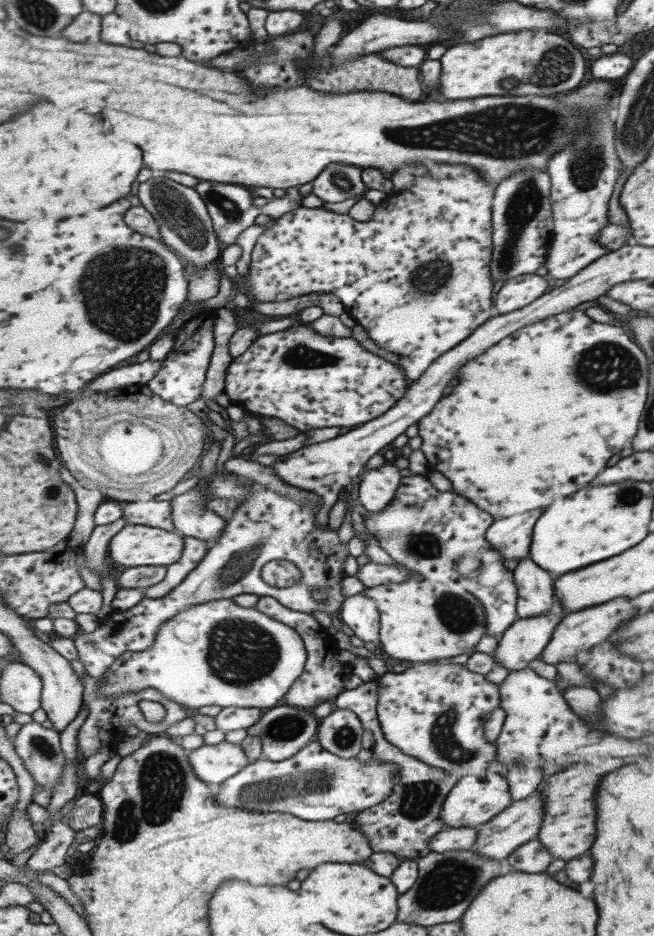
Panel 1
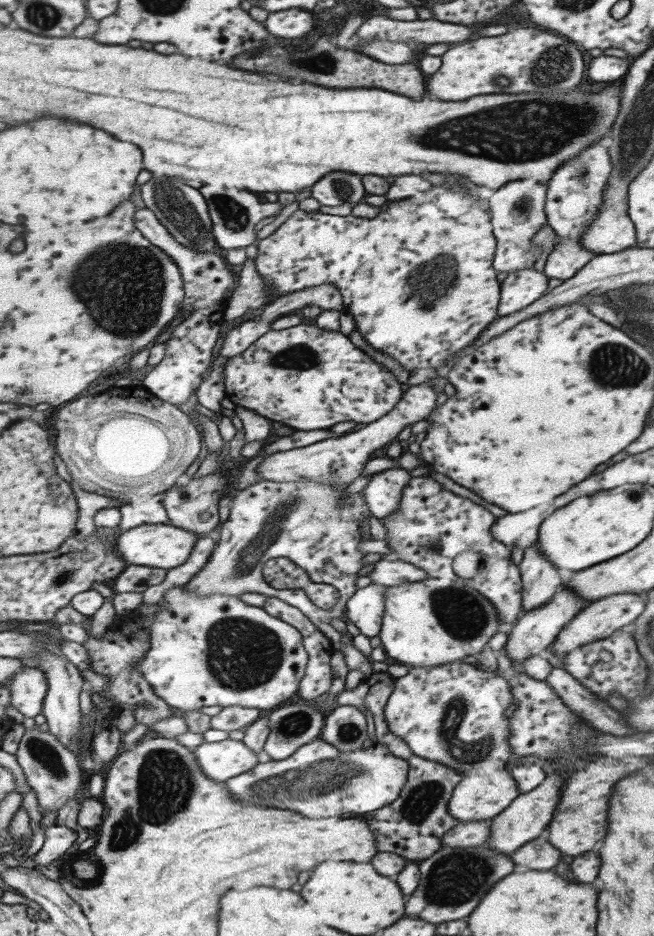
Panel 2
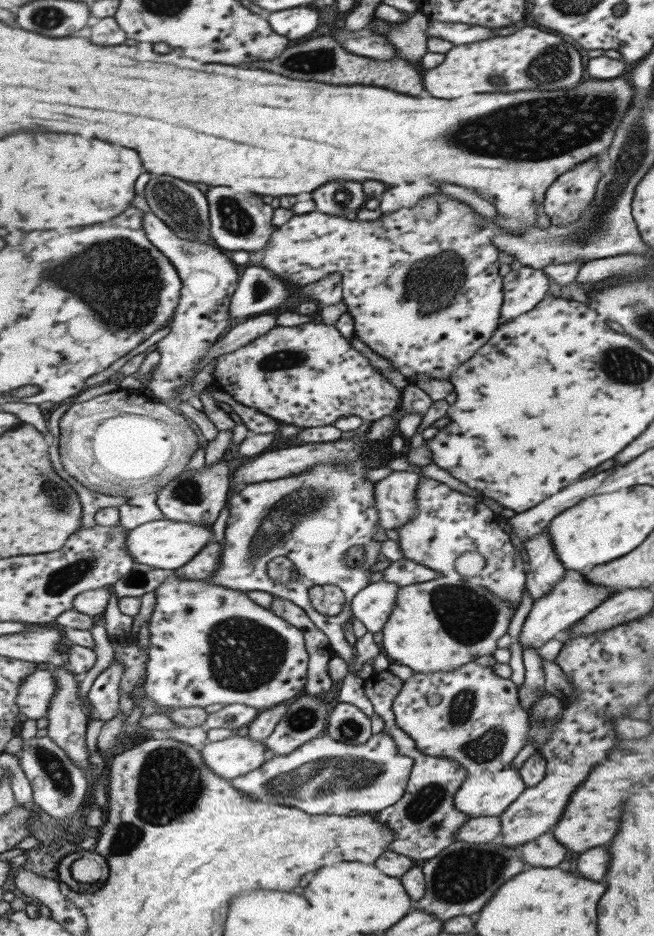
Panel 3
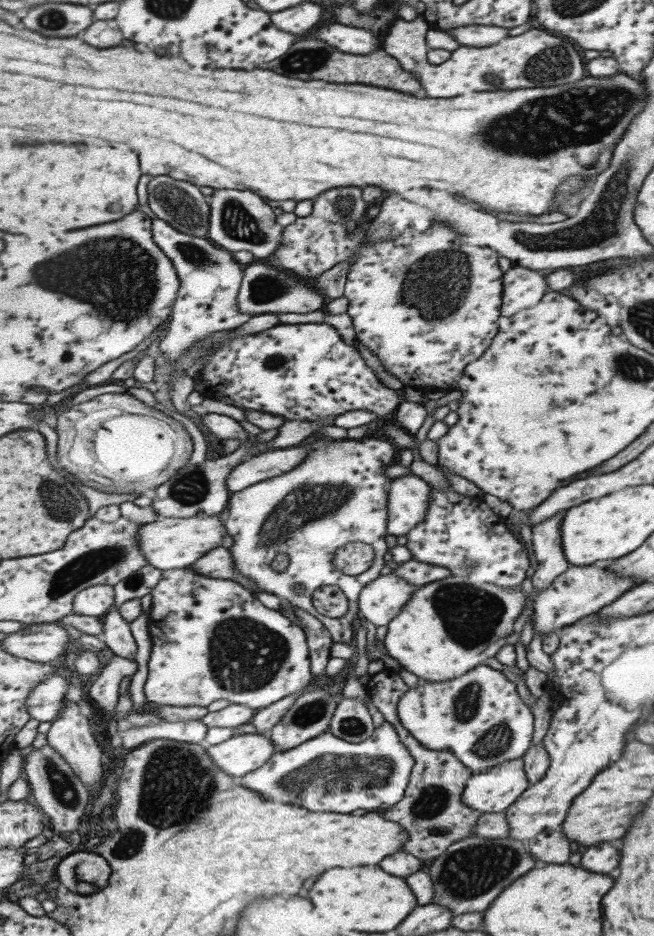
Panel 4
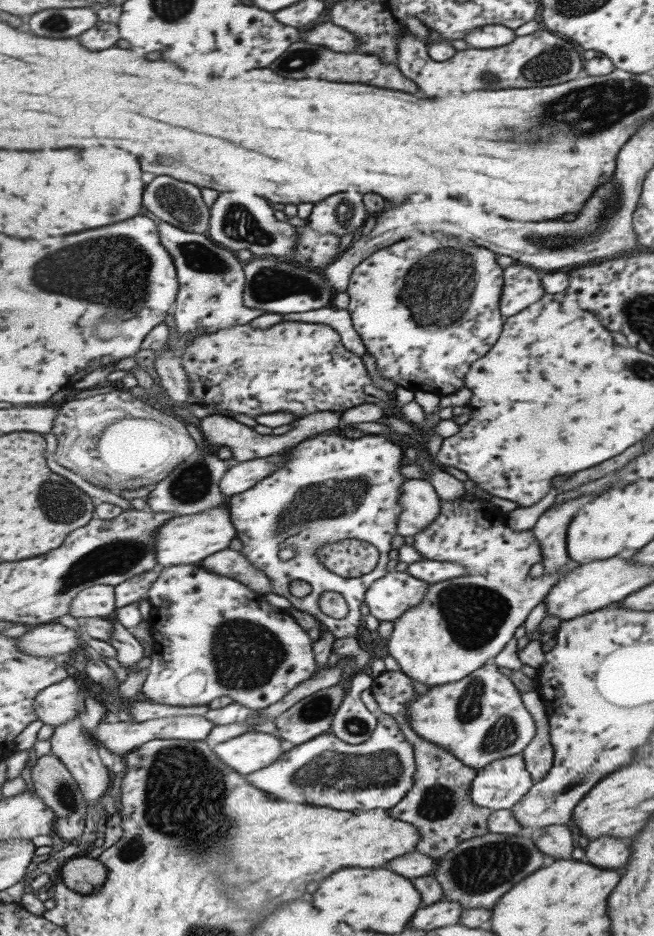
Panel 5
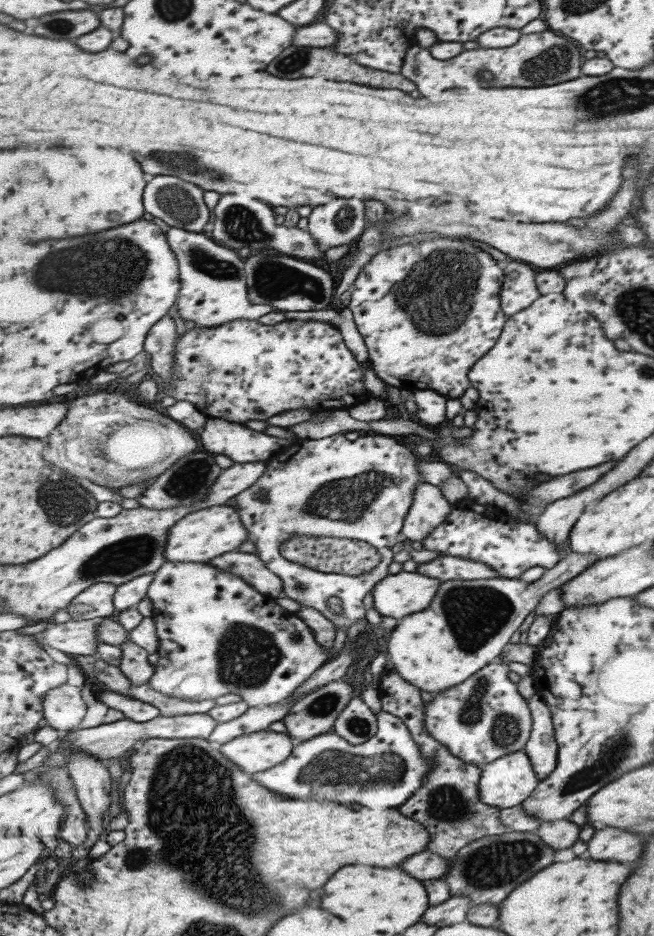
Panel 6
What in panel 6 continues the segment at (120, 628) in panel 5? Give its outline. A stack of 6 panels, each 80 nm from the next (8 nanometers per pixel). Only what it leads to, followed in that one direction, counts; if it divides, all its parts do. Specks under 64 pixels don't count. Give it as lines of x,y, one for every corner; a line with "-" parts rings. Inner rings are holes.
130,638
120,647
123,649
123,658
118,667
129,678
132,686
141,686
150,682
156,671
156,665
149,664
150,652

